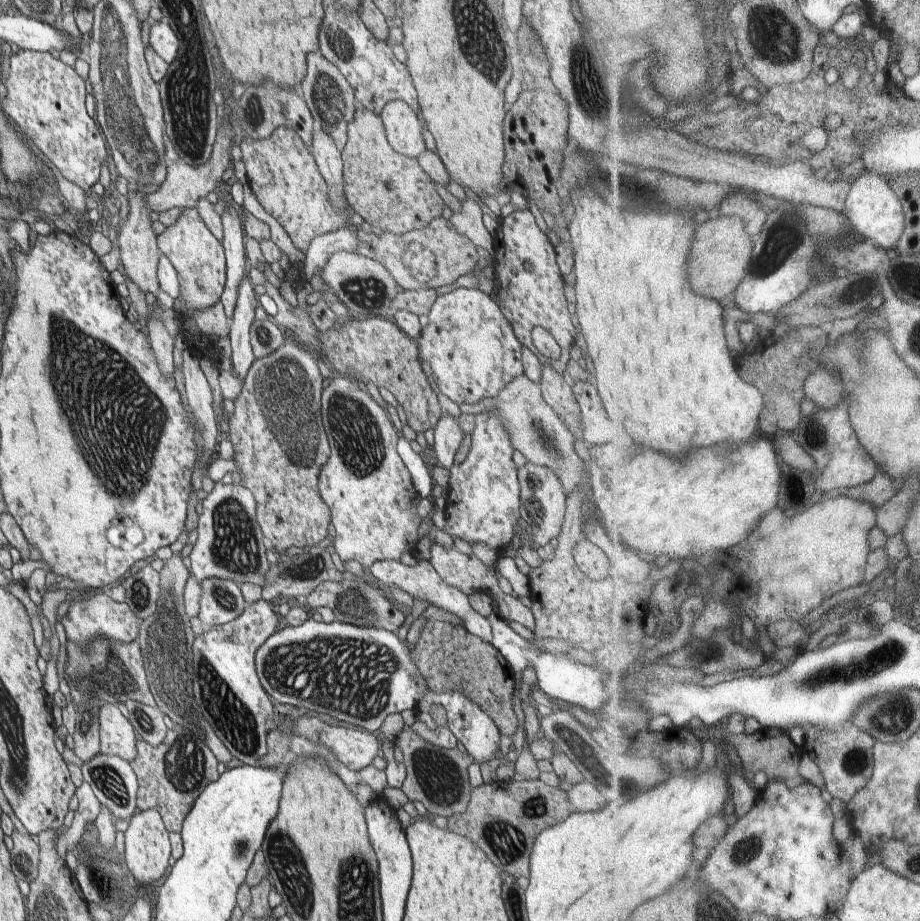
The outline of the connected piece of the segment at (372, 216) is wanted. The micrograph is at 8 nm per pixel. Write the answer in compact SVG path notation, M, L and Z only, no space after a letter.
M358 105L352 122L348 124L347 141L342 148L345 198L363 220L384 233L403 235L426 228L432 220L442 217L444 201L438 195L435 182L422 170L418 158L398 154L387 140L381 115Z

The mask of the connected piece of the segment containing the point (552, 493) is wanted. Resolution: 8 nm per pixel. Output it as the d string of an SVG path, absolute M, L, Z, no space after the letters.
M527 462L518 469L520 484L520 516L523 526L524 542L534 541L536 544L545 545L557 538L560 534L565 517L567 495L562 482L549 466L538 466Z

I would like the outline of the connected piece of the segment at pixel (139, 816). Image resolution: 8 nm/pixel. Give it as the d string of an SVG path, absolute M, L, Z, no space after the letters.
M154 809L136 811L128 821L129 826L125 832L125 866L140 884L153 885L164 876L170 864L170 832L165 827L160 813Z

